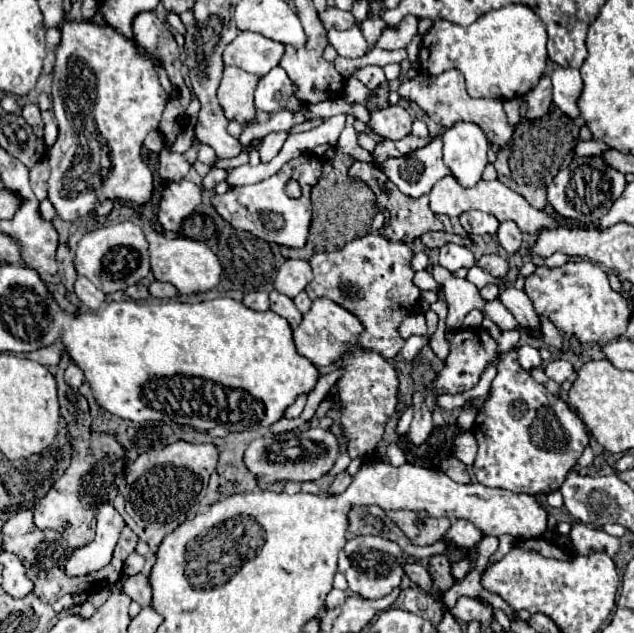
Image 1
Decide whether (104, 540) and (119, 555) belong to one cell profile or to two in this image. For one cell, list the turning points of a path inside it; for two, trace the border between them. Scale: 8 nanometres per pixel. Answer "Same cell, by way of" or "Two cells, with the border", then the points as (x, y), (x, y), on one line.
Two cells, with the border (74, 549), (74, 553), (65, 563), (65, 571), (69, 577), (83, 577), (84, 574), (91, 574), (101, 570), (112, 561), (120, 534), (127, 526)

